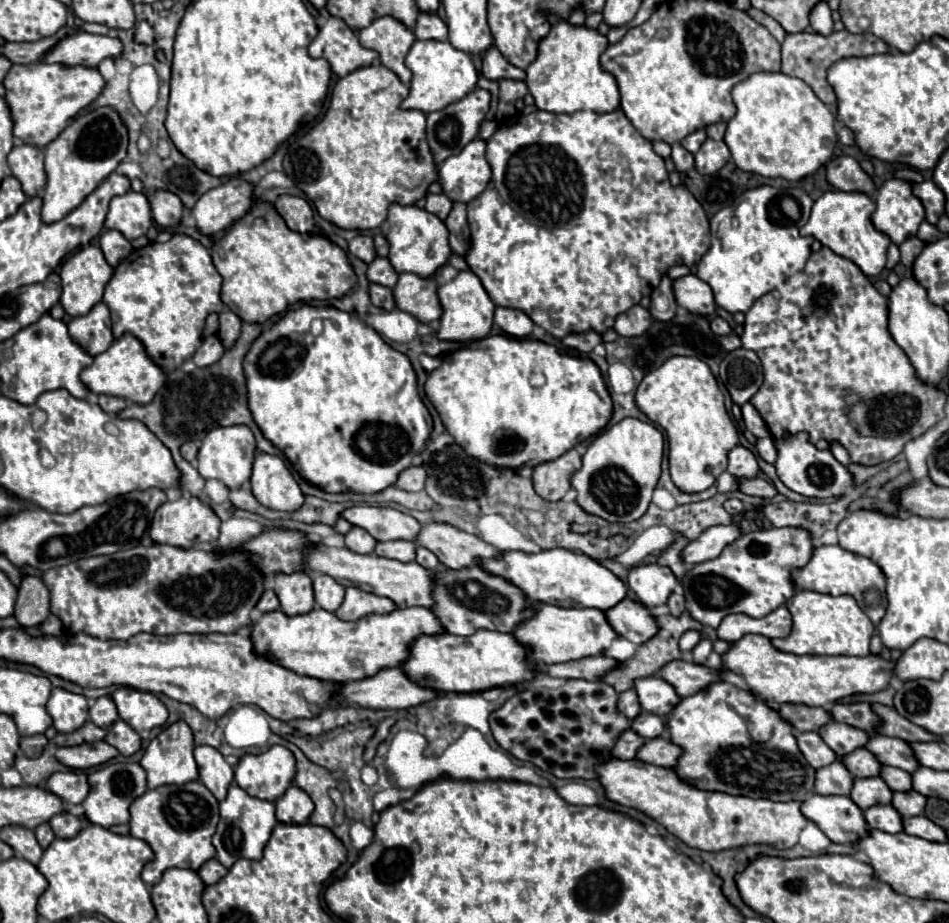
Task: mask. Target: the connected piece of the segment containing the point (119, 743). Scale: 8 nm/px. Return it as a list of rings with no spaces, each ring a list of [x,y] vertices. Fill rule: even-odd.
[[[115,721],[109,733],[105,735],[105,741],[113,745],[121,755],[129,757],[141,749],[141,737],[125,723],[125,721]]]

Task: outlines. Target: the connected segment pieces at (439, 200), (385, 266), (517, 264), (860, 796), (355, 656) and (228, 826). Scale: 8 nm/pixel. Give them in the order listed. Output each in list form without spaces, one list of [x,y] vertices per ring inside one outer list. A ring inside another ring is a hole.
[[[427,195],[427,199],[425,199],[427,203],[425,203],[425,209],[429,211],[429,213],[433,213],[433,215],[437,215],[441,221],[449,215],[449,211],[451,211],[451,199],[447,199],[445,195]]]
[[[377,257],[367,269],[367,279],[371,283],[379,283],[379,285],[385,285],[385,287],[395,287],[399,275],[395,273],[393,265],[389,265],[387,257]]]
[[[615,109],[609,113],[579,111],[573,115],[557,115],[557,113],[549,113],[549,111],[535,111],[529,115],[515,115],[515,117],[507,119],[505,123],[501,123],[499,129],[493,133],[493,137],[487,141],[487,161],[493,171],[491,183],[493,183],[495,191],[485,191],[467,203],[467,219],[469,219],[469,227],[471,227],[471,247],[465,253],[465,261],[467,261],[469,269],[475,275],[479,275],[485,291],[489,293],[489,297],[493,299],[495,305],[523,311],[527,317],[531,317],[531,321],[535,325],[543,327],[547,333],[551,333],[557,339],[563,339],[569,333],[587,333],[589,329],[603,335],[605,331],[609,331],[613,327],[613,321],[617,319],[617,315],[625,313],[625,309],[631,309],[643,297],[651,295],[651,291],[657,289],[657,285],[661,283],[661,277],[673,265],[693,267],[709,251],[709,245],[711,245],[709,219],[707,219],[701,203],[691,195],[691,191],[685,185],[673,187],[669,183],[669,173],[665,169],[663,157],[659,157],[653,151],[651,141],[647,141],[645,137],[641,137],[641,133],[637,133],[637,129],[633,129],[633,123],[625,117],[625,113],[621,109]],[[521,205],[525,205],[531,215],[537,215],[537,219],[523,217]]]
[[[881,777],[855,779],[851,799],[865,811],[873,805],[889,805],[893,799],[893,791],[881,781]]]
[[[315,607],[305,615],[287,617],[281,611],[265,613],[257,623],[253,623],[249,637],[255,643],[259,655],[273,659],[299,673],[317,679],[331,681],[357,681],[377,673],[377,669],[391,669],[405,661],[405,645],[413,645],[417,633],[445,633],[441,621],[431,609],[409,607],[393,609],[385,615],[361,617],[361,621],[341,621],[333,613]]]
[[[231,785],[225,801],[219,803],[219,825],[213,835],[213,847],[217,849],[217,861],[225,865],[227,869],[241,857],[245,859],[259,859],[263,855],[263,847],[269,841],[271,829],[275,827],[275,805],[271,801],[261,801],[251,795],[247,795],[241,787]]]

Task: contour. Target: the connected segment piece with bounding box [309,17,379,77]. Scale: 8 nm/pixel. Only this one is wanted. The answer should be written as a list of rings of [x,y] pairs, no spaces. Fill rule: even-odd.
[[[329,17],[319,29],[319,35],[309,45],[309,55],[325,59],[337,77],[347,77],[359,67],[369,67],[379,57],[375,51],[365,49],[345,21],[337,17]]]

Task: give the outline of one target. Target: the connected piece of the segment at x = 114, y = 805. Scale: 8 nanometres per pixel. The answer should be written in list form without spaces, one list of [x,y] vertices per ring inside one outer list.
[[[109,763],[91,773],[89,781],[95,781],[95,787],[91,787],[87,799],[81,803],[85,809],[85,819],[105,829],[129,823],[129,805],[133,803],[135,797],[141,797],[147,791],[145,769],[139,763]]]

